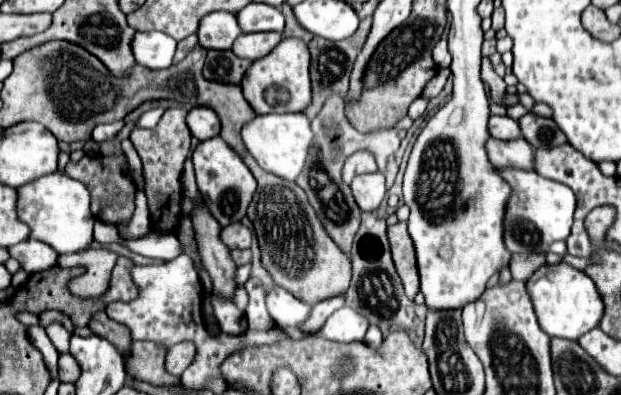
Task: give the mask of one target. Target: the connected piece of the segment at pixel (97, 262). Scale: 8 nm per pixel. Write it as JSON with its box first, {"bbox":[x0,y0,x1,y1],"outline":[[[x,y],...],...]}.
{"bbox":[57,249,117,297],"outline":[[[85,249],[78,253],[59,255],[57,264],[63,268],[85,267],[87,273],[73,279],[69,283],[69,289],[79,297],[99,297],[107,291],[115,261],[117,255],[109,249]]]}

